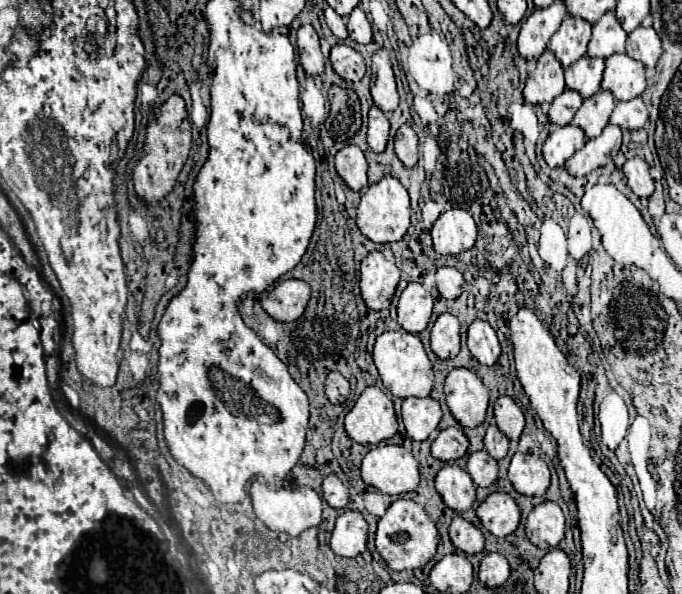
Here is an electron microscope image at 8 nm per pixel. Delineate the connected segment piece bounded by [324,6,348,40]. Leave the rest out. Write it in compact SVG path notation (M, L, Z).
M326 8L324 10L324 18L326 18L326 24L330 26L330 30L332 30L332 34L334 36L338 36L340 40L344 40L344 38L348 38L348 30L346 30L346 22L344 22L344 18L342 16L338 16L336 14L336 10L334 8Z

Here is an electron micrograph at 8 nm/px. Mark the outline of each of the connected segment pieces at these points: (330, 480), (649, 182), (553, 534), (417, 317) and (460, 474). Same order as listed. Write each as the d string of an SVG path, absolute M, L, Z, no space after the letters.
M330 474L330 476L324 478L324 482L322 482L322 494L324 494L324 500L326 500L332 508L336 508L336 510L344 508L344 506L348 504L348 500L350 500L348 488L346 488L346 486L338 480L338 476L334 476L334 474Z
M630 158L624 168L624 176L628 178L630 190L640 198L650 198L654 192L654 180L650 178L650 166L644 158Z
M542 502L534 506L526 520L526 536L538 548L556 548L566 532L564 512L556 502Z
M408 284L398 300L398 324L412 334L420 334L432 316L432 296L422 284Z
M446 464L436 474L436 490L446 506L456 512L466 512L476 500L476 484L466 470L456 464Z

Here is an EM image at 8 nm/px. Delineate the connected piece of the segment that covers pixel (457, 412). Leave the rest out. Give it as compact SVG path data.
M450 370L444 380L444 394L452 416L464 428L476 428L484 422L488 408L488 390L474 370Z

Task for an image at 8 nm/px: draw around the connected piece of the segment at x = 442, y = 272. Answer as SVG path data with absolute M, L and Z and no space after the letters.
M450 266L438 268L436 270L436 286L444 298L448 298L448 300L458 298L462 294L462 286L464 286L462 272L456 268L450 268Z

